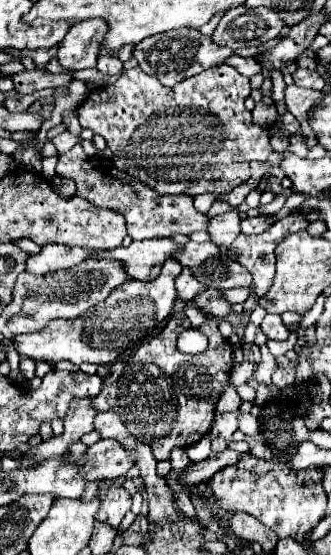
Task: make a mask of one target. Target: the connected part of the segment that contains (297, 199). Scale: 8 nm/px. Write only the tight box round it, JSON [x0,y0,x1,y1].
[271,188,306,225]

